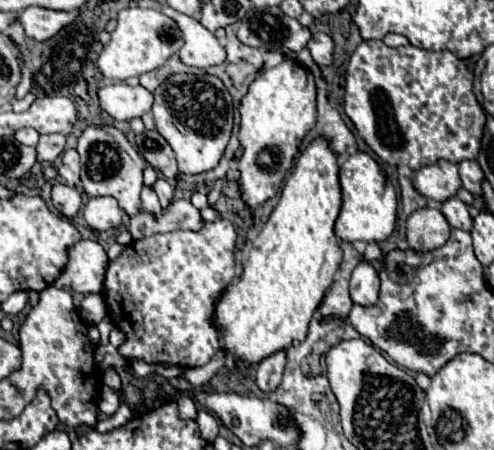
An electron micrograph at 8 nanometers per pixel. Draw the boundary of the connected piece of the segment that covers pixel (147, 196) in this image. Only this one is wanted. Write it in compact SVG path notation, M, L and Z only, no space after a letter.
M144 187L144 189L142 189L142 209L144 209L146 213L150 213L152 217L158 217L160 211L162 211L160 201L158 201L158 195L156 195L154 189L150 189L150 187Z

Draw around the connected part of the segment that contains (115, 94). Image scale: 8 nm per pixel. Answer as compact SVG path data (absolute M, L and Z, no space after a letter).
M126 83L106 85L98 91L102 109L118 121L132 121L152 109L152 93L142 85L128 87Z

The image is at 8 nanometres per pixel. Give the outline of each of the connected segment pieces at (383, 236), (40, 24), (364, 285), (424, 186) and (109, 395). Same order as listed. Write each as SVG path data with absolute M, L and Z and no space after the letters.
M358 151L356 155L350 155L348 161L340 167L340 193L342 193L342 207L340 215L334 225L336 237L342 241L354 243L354 241L386 241L394 227L396 227L396 209L398 209L398 197L388 181L386 173L378 165L374 157L370 157L364 151Z
M30 7L18 15L18 23L24 27L26 35L36 41L48 41L62 27L78 19L78 11L52 11L44 7Z
M360 261L350 279L352 303L362 305L362 307L374 305L378 301L378 287L380 287L378 273L366 261Z
M438 161L434 165L422 167L414 173L414 187L428 199L444 203L462 189L462 179L458 175L458 165L450 161Z
M102 387L102 399L100 399L100 403L98 403L98 407L100 407L100 411L102 413L106 413L106 415L112 415L116 409L118 409L118 405L120 405L120 397L110 389L110 387Z

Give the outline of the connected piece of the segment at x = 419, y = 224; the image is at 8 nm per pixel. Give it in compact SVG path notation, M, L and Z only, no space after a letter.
M422 207L408 217L406 239L414 251L424 253L442 247L448 241L448 237L450 237L450 225L440 209Z

